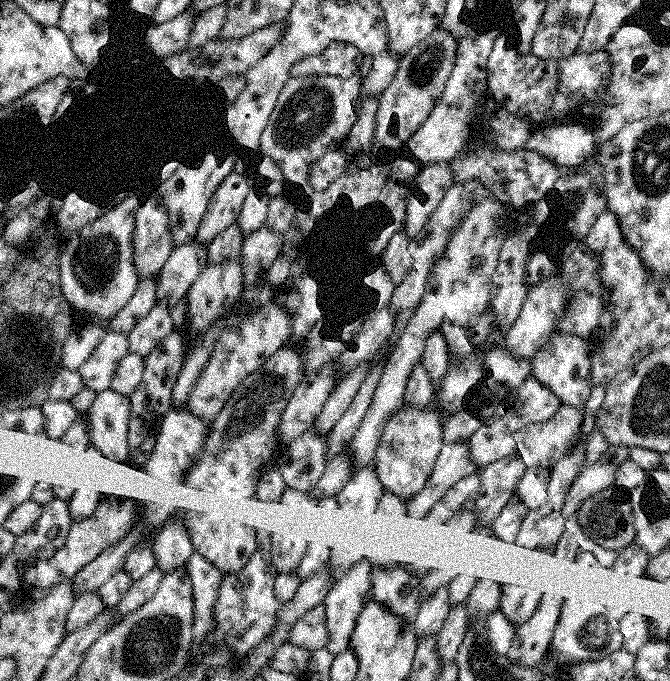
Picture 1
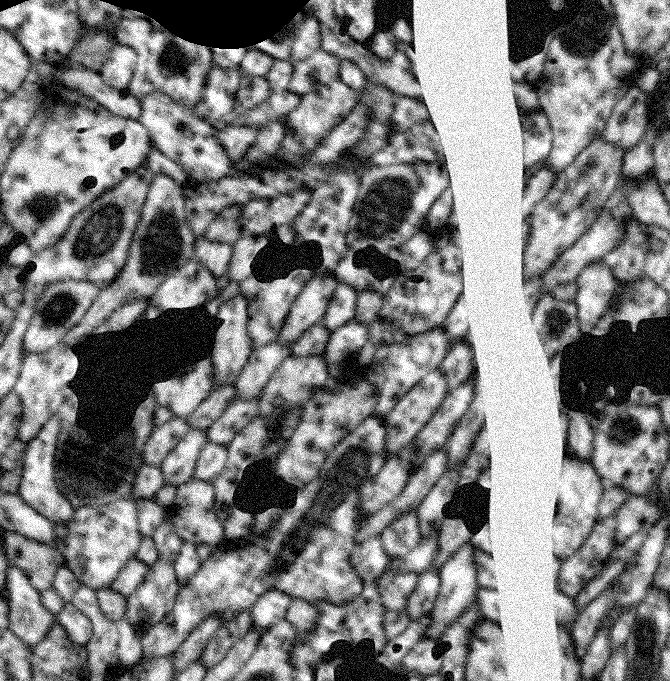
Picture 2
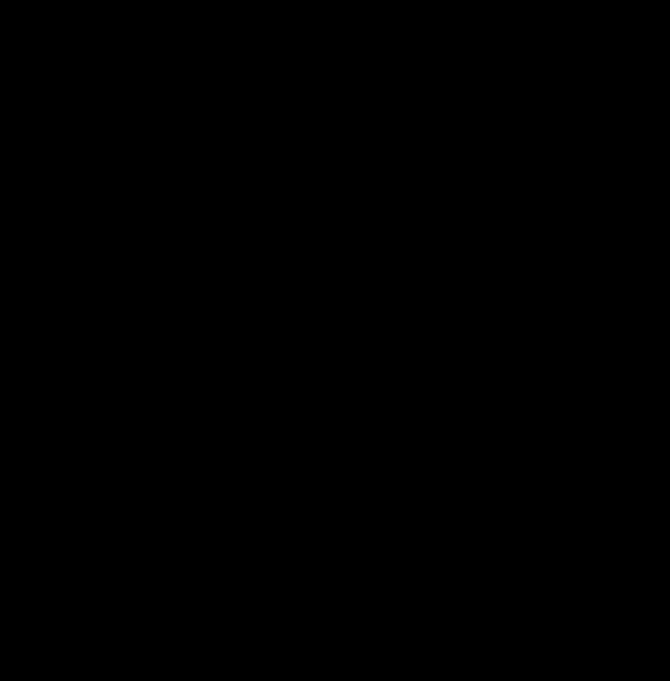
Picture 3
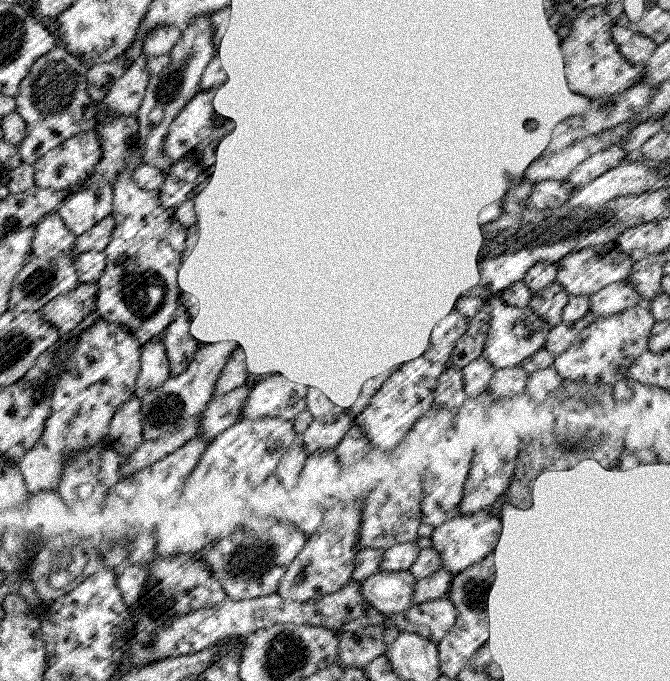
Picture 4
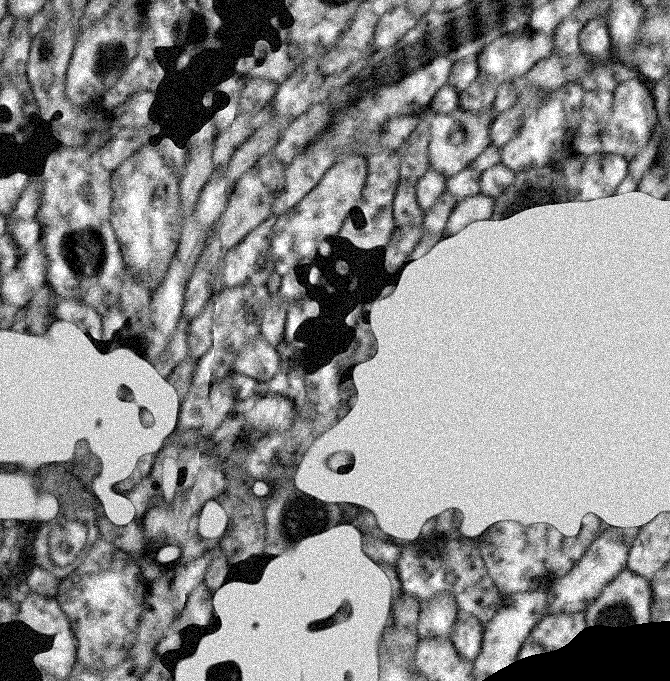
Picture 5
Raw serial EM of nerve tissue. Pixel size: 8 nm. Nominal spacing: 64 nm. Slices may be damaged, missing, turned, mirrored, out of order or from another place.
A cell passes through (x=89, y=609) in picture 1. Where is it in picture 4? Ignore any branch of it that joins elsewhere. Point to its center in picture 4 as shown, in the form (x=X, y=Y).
(x=597, y=165)

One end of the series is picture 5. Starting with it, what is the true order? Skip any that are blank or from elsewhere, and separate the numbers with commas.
5, 4, 2, 1

